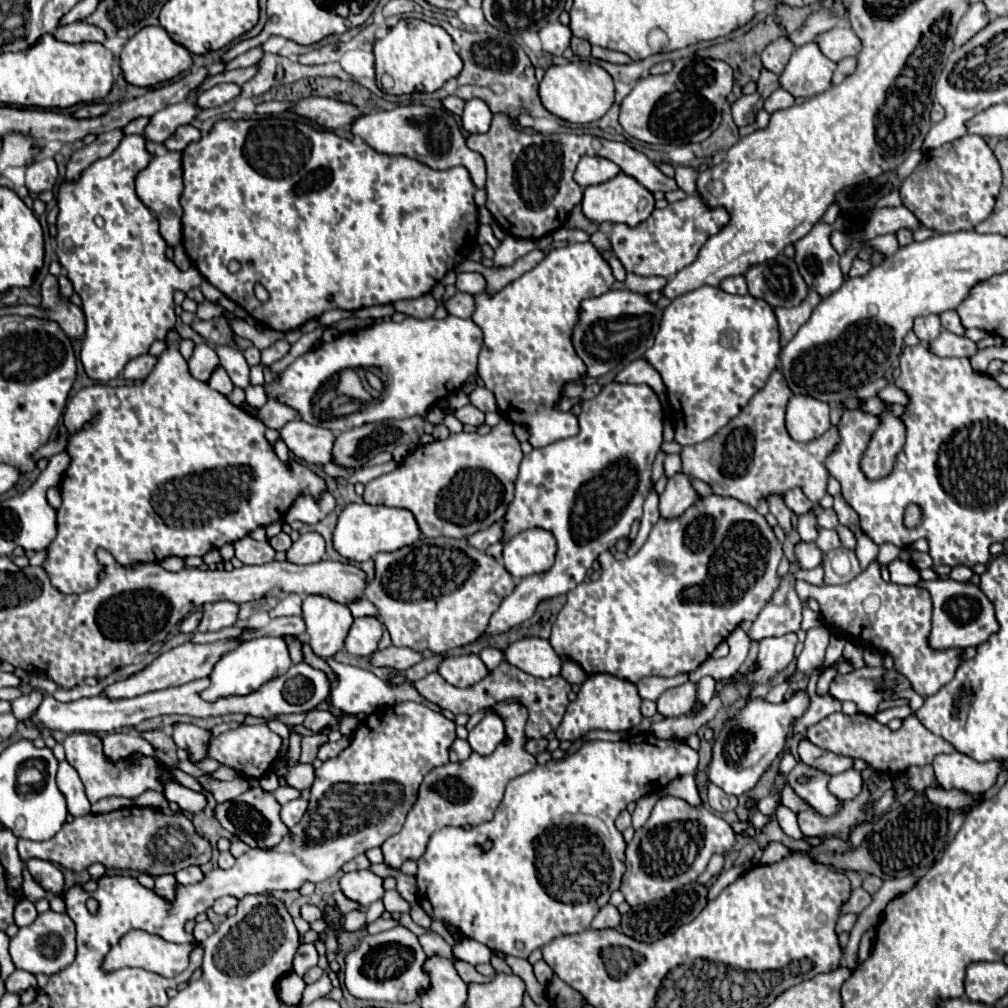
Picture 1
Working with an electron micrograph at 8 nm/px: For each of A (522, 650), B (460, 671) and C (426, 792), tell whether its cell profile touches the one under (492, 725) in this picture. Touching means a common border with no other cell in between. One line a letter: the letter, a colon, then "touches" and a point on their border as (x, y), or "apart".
A: apart
B: apart
C: touches (487, 755)

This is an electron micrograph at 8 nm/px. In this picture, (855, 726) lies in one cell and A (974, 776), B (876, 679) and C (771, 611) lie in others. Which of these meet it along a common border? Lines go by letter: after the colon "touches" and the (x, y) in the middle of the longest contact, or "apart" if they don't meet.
A: touches (941, 753)
B: touches (865, 714)
C: apart

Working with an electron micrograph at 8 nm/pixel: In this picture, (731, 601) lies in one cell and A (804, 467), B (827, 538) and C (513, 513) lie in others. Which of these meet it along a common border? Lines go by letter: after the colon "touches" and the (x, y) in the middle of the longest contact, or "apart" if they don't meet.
A: touches (734, 499)
B: apart
C: touches (575, 587)

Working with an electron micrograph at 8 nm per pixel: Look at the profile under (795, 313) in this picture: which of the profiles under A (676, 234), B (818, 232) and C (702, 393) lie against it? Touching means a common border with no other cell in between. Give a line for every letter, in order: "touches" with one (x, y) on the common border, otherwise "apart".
A: apart
B: touches (816, 292)
C: touches (778, 326)

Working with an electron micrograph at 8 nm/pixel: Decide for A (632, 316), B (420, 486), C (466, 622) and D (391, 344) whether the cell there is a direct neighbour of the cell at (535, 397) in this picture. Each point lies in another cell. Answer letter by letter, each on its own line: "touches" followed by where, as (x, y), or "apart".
A: touches (574, 326)
B: touches (507, 419)
C: apart
D: touches (482, 342)

